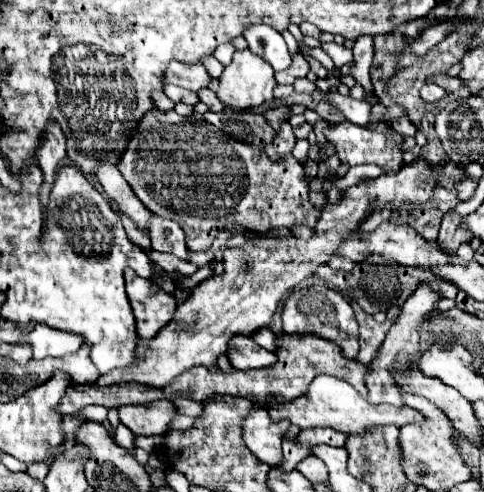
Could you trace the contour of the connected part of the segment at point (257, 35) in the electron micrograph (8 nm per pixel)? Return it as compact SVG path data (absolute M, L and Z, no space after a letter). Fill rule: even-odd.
M248 25L242 35L248 41L248 49L252 53L254 53L254 47L260 47L260 57L266 59L274 71L282 71L290 67L292 59L278 31L274 31L268 25Z

